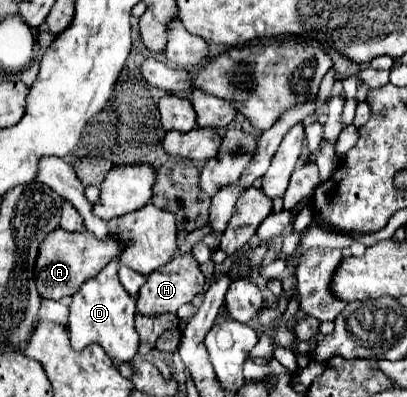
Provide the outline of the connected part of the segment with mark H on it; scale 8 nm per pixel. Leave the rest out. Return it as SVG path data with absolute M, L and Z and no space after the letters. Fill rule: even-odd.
M176 253L172 257L172 261L168 261L166 265L162 265L154 273L150 273L150 277L146 279L146 283L142 285L142 289L138 293L136 309L144 315L176 313L184 303L190 303L204 289L204 283L206 283L206 277L204 277L200 265L192 259L192 255Z

